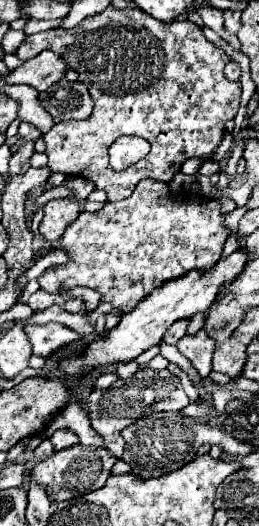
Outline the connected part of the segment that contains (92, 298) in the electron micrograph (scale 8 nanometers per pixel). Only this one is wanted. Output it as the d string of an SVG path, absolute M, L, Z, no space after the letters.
M71 288L71 290L61 290L61 294L63 296L81 296L83 300L85 300L85 306L87 306L87 310L91 312L93 308L97 308L97 304L99 304L99 292L95 292L95 290L91 290L91 288Z

